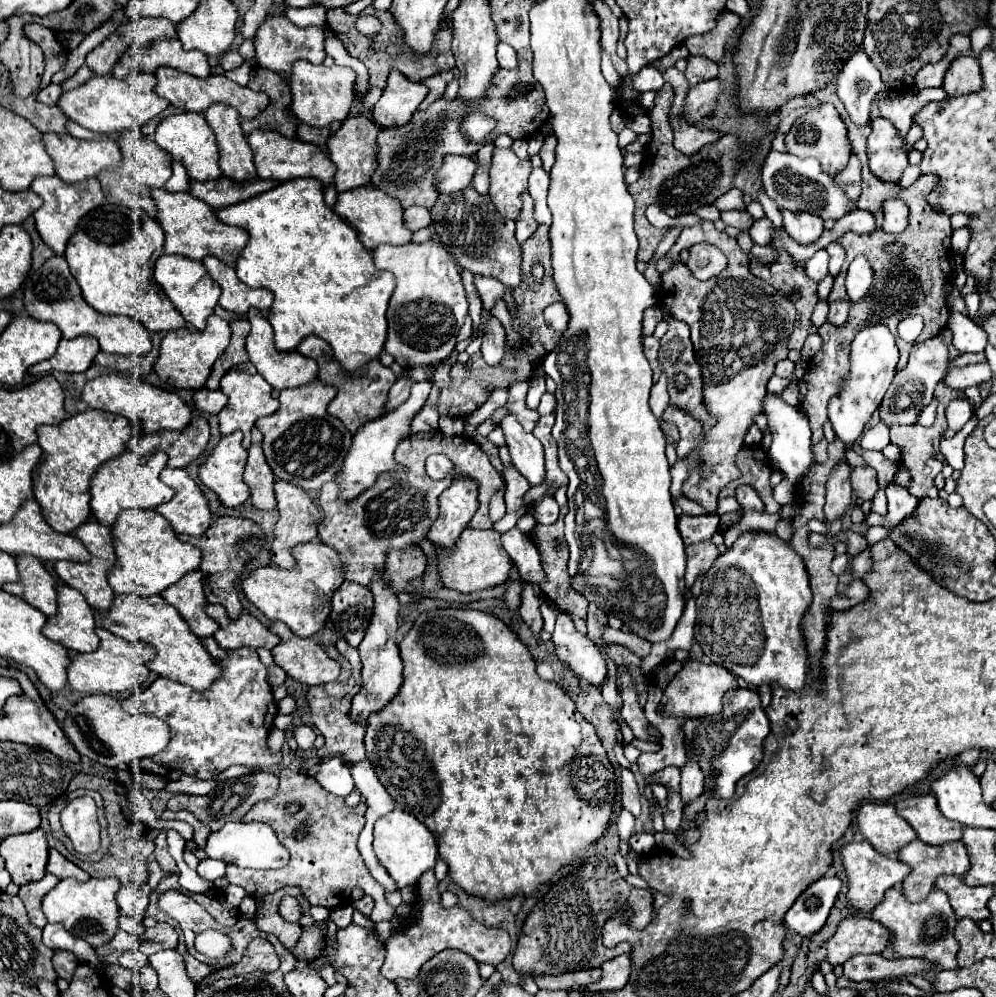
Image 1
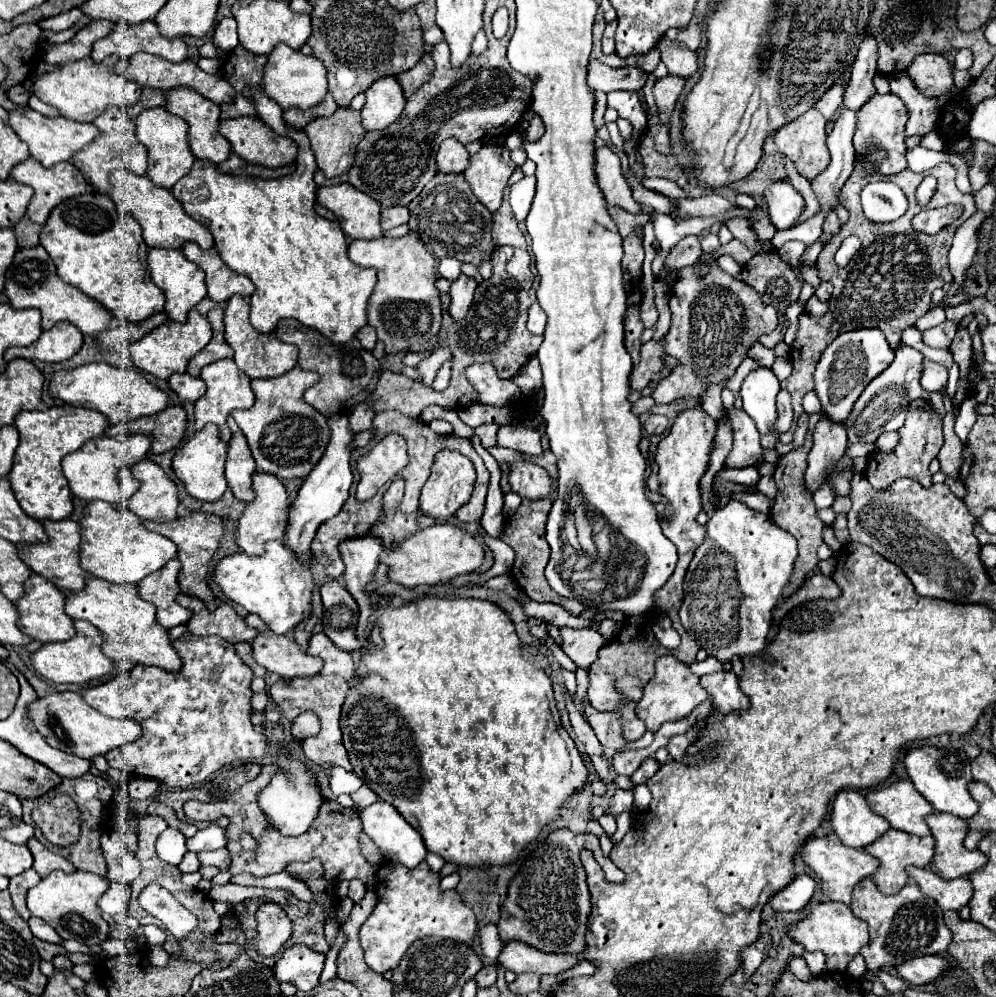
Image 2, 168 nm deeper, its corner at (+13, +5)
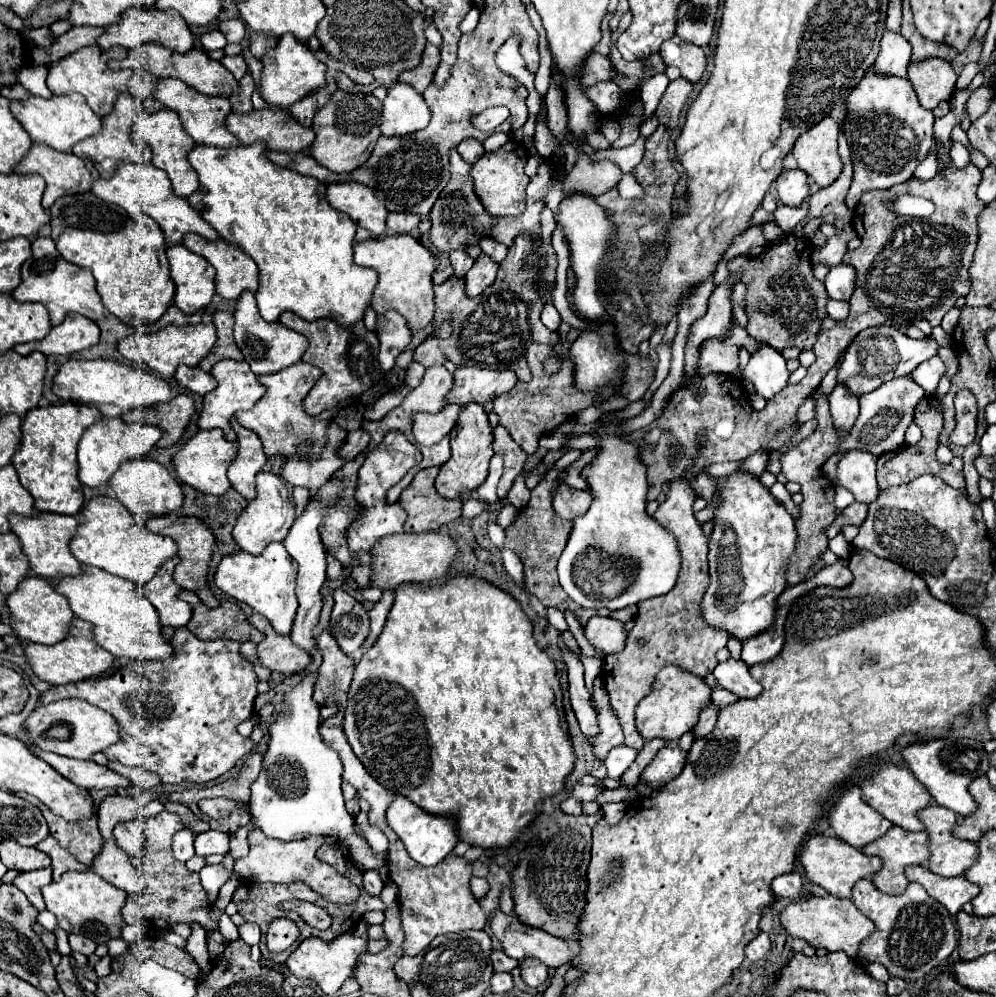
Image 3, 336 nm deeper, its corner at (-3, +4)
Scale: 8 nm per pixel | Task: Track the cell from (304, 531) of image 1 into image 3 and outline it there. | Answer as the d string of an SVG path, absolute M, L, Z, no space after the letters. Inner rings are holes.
M260 471L256 475L256 497L246 505L246 509L242 509L242 513L238 513L232 535L242 551L258 555L264 551L268 543L284 541L292 523L294 523L294 503L288 495L288 485L280 475Z

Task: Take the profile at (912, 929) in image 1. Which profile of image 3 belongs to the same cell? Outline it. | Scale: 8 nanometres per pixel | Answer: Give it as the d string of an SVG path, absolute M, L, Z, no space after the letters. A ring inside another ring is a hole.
M860 879L852 887L852 901L876 925L874 933L860 943L858 961L882 963L890 977L922 979L944 965L956 949L958 937L950 913L916 883L910 883L900 895L884 895L870 879Z

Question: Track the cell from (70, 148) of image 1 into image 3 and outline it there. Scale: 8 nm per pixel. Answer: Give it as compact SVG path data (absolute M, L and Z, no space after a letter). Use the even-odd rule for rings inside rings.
M70 93L64 97L52 95L50 99L42 99L38 95L28 95L24 101L10 101L10 111L22 123L22 127L28 131L32 141L46 143L48 147L62 151L62 153L70 153L74 143L78 143L102 129L102 119L96 117L96 113L88 107L84 97L80 97L78 93Z

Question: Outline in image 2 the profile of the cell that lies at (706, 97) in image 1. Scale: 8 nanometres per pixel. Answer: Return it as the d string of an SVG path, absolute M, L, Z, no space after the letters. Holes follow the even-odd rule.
M664 76L656 82L654 86L654 96L656 96L656 106L658 106L658 114L660 114L660 122L670 122L676 100L680 98L682 90L684 90L686 80L680 76Z

